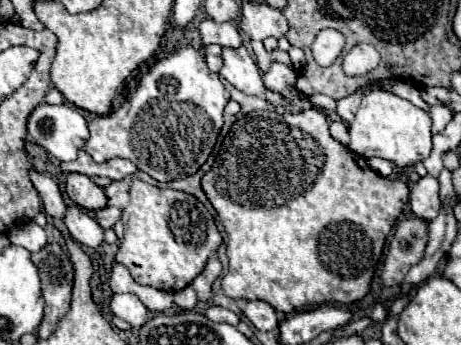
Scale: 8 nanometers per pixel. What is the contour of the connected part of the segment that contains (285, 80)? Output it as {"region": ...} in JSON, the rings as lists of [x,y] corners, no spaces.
{"region":[[[275,62],[271,66],[271,70],[267,74],[263,74],[263,80],[267,84],[269,90],[277,92],[277,94],[283,94],[287,100],[311,100],[309,96],[305,94],[299,94],[295,90],[295,78],[297,78],[297,72],[293,66],[285,66],[285,64],[279,64]]]}

